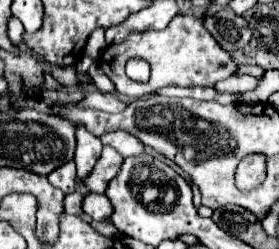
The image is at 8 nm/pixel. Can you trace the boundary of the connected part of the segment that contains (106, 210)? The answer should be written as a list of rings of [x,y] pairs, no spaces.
[[[90,192],[84,198],[84,212],[92,218],[92,220],[110,220],[112,216],[112,202],[108,200],[106,194],[96,194]]]

